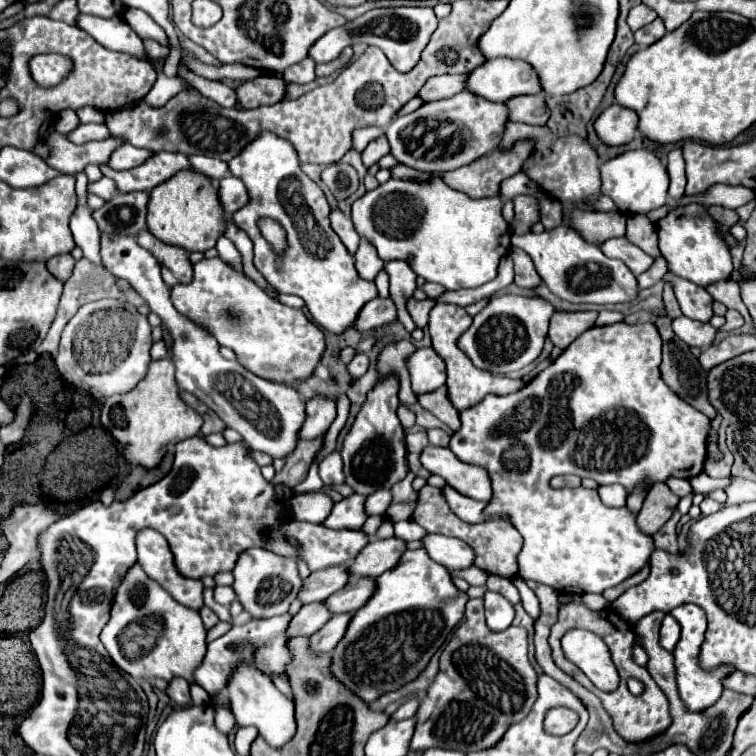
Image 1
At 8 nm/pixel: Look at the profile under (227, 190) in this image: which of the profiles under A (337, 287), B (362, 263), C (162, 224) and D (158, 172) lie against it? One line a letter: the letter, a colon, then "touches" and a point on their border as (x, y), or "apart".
A: touches (246, 191)
B: apart
C: touches (220, 201)
D: apart

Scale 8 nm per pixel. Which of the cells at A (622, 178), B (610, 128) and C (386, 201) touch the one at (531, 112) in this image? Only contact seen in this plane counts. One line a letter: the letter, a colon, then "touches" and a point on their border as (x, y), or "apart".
A: apart
B: apart
C: apart

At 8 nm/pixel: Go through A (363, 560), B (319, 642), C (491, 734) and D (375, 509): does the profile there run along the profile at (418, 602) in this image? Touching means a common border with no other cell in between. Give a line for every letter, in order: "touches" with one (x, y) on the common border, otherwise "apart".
A: touches (393, 567)
B: touches (343, 635)
C: touches (458, 622)
D: apart

